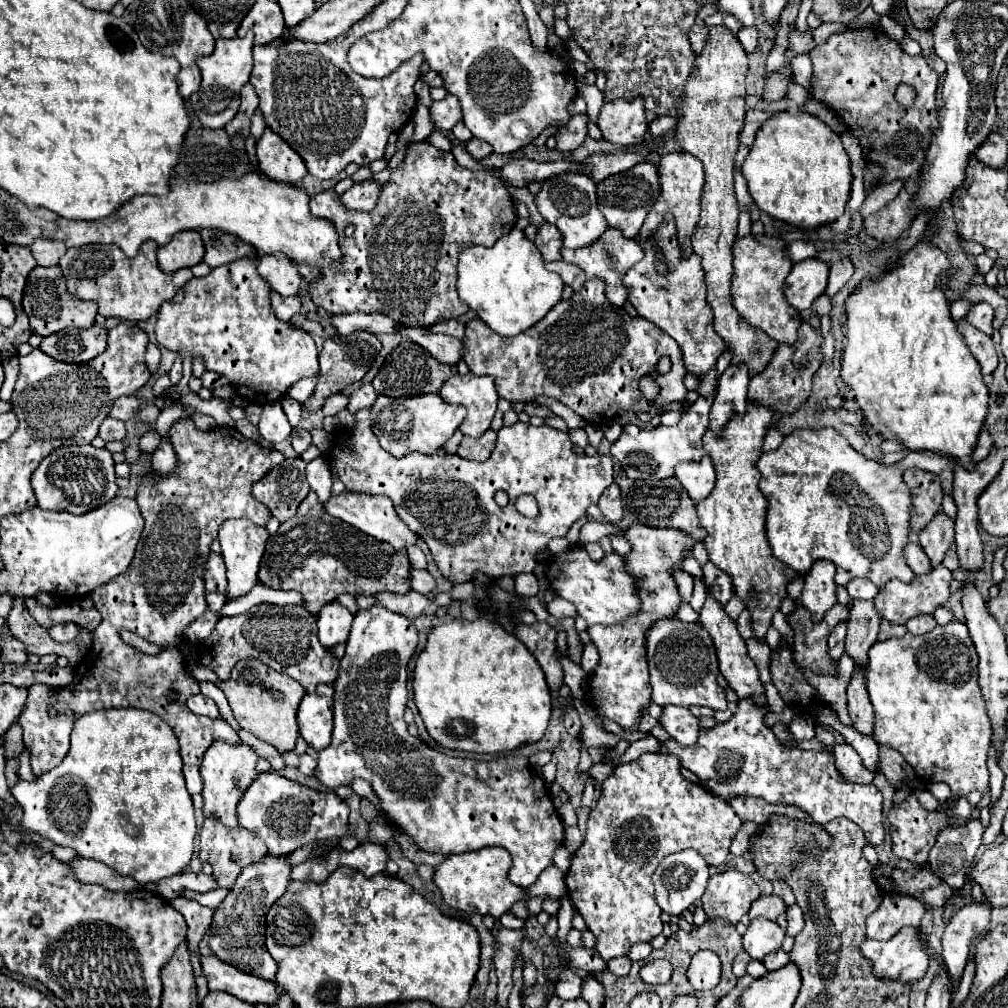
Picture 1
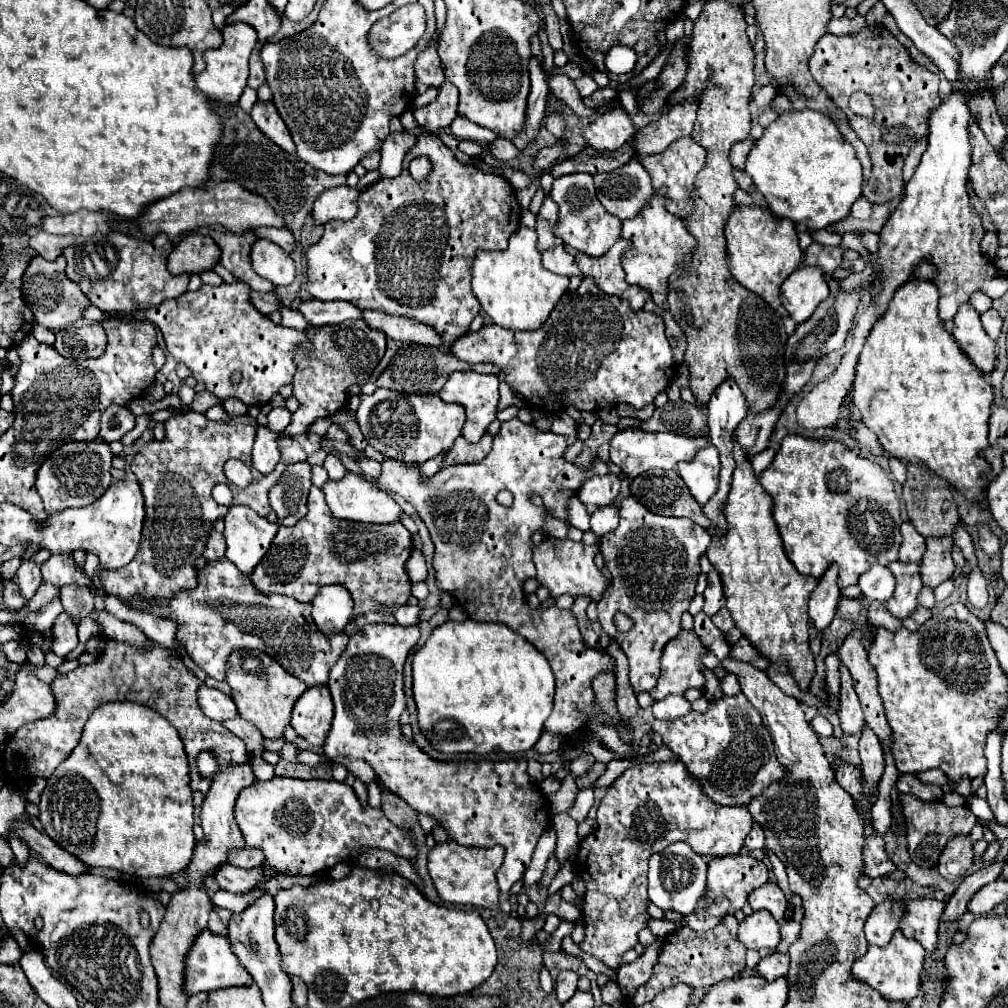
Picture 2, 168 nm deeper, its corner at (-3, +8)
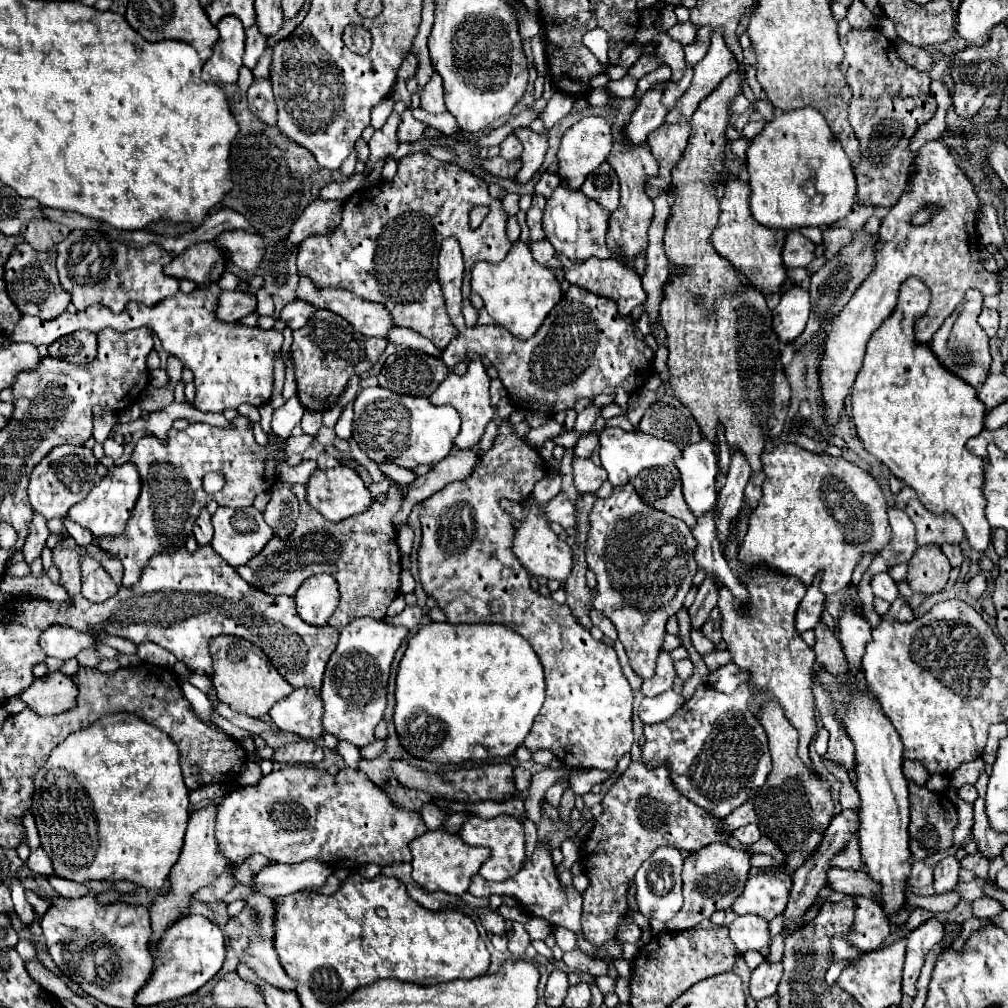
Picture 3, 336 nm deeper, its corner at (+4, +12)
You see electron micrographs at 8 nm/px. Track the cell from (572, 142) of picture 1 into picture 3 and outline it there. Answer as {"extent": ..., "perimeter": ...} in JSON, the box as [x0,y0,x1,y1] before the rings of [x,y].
{"extent":[481,156,521,178],"perimeter":[[[501,156],[497,158],[487,158],[487,160],[481,160],[481,168],[493,176],[499,176],[499,178],[511,178],[513,174],[517,174],[517,170],[521,168],[521,160],[517,162],[507,162],[503,160]]]}

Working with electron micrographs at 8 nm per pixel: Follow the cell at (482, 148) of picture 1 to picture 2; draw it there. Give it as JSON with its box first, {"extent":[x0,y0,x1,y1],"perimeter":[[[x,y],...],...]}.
{"extent":[488,138,520,162],"perimeter":[[[496,138],[496,142],[488,144],[488,152],[490,152],[494,158],[506,162],[506,160],[518,156],[520,150],[518,150],[510,140],[506,140],[506,138]]]}

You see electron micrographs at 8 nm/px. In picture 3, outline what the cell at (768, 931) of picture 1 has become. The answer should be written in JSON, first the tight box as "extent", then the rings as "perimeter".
{"extent":[729,914,769,954],"perimeter":[[[755,914],[737,916],[729,926],[729,938],[733,940],[737,954],[745,954],[747,950],[761,950],[769,944],[769,928],[763,918]]]}

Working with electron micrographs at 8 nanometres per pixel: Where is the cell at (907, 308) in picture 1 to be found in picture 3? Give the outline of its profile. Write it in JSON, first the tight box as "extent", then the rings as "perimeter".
{"extent":[851,278,991,552],"perimeter":[[[919,278],[903,282],[895,312],[867,344],[863,368],[851,392],[851,418],[865,450],[913,488],[931,514],[955,516],[965,528],[969,546],[983,552],[991,542],[981,490],[987,460],[967,452],[965,442],[983,430],[985,406],[967,382],[937,364],[929,346],[915,344],[913,326],[925,314],[929,300],[931,294]]]}

